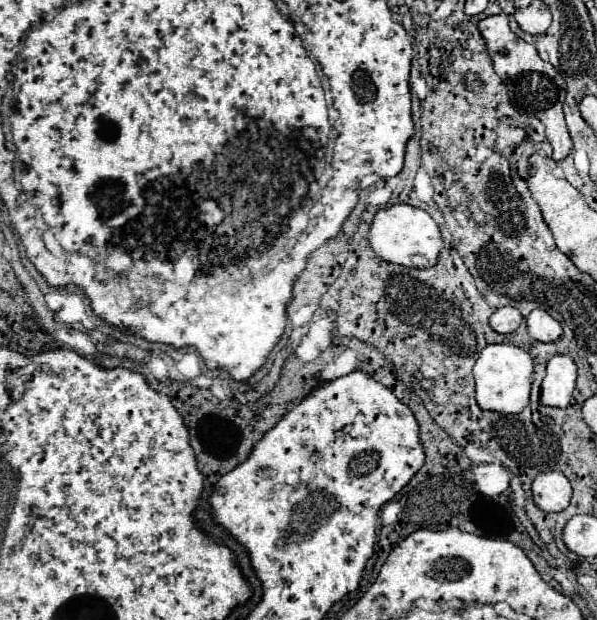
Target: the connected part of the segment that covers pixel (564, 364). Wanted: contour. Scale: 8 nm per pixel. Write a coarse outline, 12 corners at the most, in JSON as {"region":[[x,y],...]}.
{"region":[[555,355],[541,383],[541,403],[567,407],[577,379],[571,357]]}

